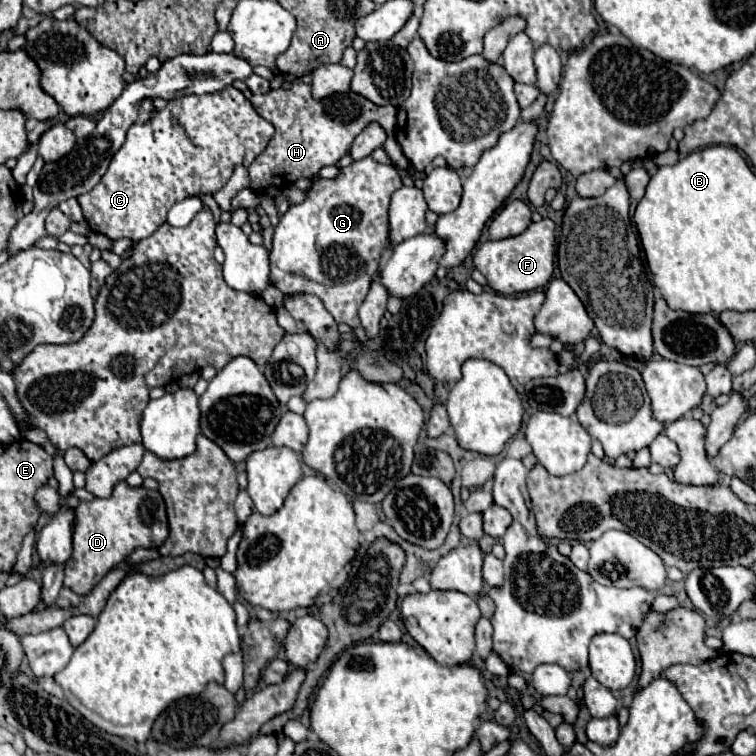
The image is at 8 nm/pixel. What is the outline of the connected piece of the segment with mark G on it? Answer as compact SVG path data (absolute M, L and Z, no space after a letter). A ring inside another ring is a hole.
M371 157L351 163L341 169L333 179L317 181L307 197L291 205L281 217L273 235L273 249L269 253L271 261L271 281L281 293L313 293L317 295L325 309L333 315L337 323L347 323L349 327L359 327L359 307L367 297L369 285L379 269L379 259L389 247L389 199L395 189L401 187L401 177L395 167L381 165Z

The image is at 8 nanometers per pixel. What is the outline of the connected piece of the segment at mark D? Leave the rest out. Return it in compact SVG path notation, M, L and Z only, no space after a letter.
M119 481L107 499L81 501L75 507L73 521L73 555L65 563L65 581L77 595L89 595L93 587L119 563L123 563L129 553L137 547L159 547L169 535L165 503L159 491L149 491L145 487L129 487L125 481Z

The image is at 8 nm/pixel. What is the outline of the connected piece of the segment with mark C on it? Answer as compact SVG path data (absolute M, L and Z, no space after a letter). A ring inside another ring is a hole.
M235 87L205 95L201 109L205 109L209 129L213 129L201 145L189 141L189 133L185 133L185 125L177 121L177 113L157 113L151 123L135 123L129 127L127 141L113 155L101 185L77 197L91 231L103 233L109 239L127 237L141 241L149 237L165 223L171 205L191 195L213 195L219 191L231 177L233 167L239 163L249 167L275 133L273 125L263 119L253 103ZM175 123L179 127L175 127ZM177 129L183 131L183 135L175 135Z

